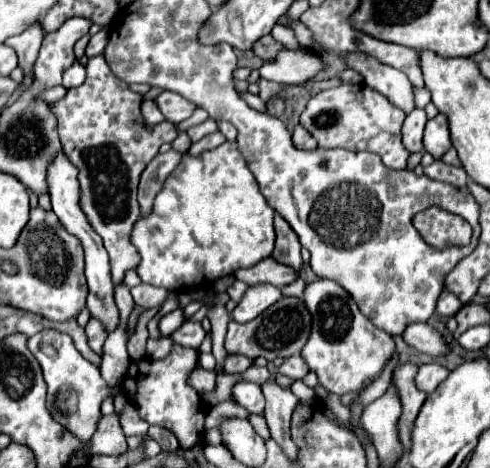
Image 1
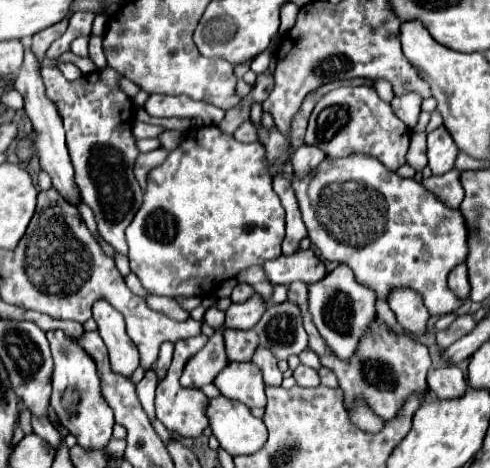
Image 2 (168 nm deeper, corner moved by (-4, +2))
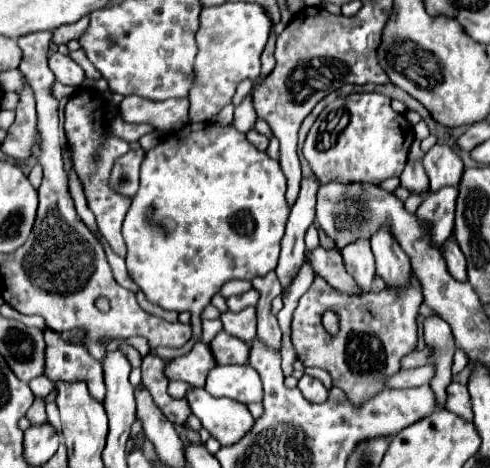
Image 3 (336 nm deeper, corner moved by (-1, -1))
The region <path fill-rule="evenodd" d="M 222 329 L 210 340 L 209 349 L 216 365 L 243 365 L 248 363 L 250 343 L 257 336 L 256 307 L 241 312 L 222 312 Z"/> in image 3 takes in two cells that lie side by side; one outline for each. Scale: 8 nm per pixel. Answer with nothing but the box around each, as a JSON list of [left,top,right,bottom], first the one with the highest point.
[[220,307,257,344],[208,329,250,365]]

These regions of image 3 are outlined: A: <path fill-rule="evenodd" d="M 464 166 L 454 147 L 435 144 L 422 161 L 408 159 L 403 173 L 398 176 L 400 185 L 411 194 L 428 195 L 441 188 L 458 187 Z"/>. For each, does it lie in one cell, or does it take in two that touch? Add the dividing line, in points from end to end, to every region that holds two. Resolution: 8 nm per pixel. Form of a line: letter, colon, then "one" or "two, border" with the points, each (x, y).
A: two, border (422, 161), (421, 165), (429, 180), (430, 191)

